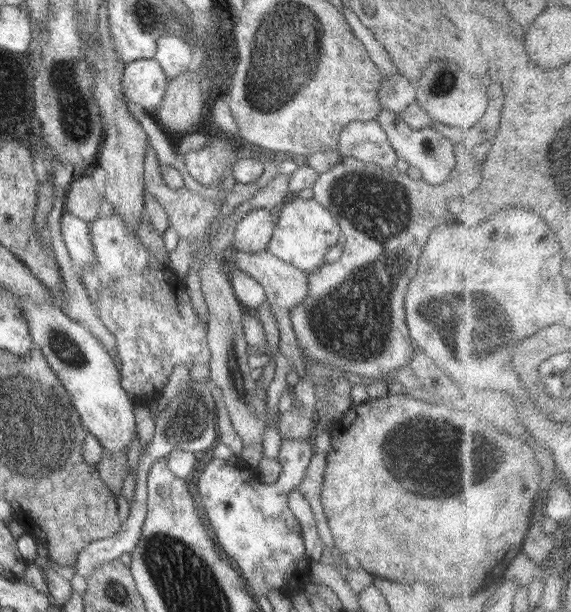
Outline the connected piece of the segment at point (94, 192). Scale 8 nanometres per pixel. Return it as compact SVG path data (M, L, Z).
M91 177L74 178L64 194L64 212L77 215L87 223L95 223L104 212L104 202Z

